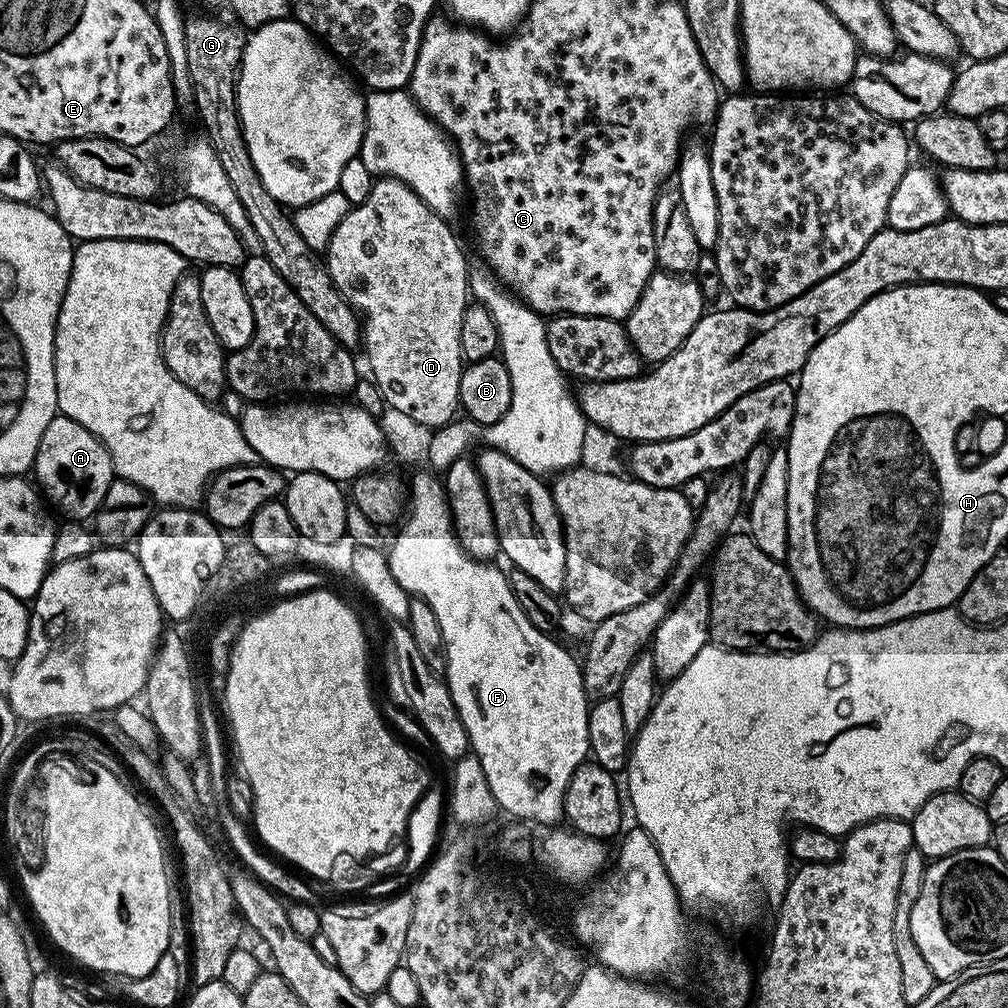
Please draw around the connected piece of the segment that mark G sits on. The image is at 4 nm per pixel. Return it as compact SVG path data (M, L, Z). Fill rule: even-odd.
M189 15L184 21L192 99L194 109L204 123L203 135L214 154L218 154L218 162L222 162L222 170L226 170L226 178L230 186L234 186L234 194L238 194L246 210L246 218L250 218L250 226L254 226L254 234L258 234L260 252L270 262L270 266L274 266L274 270L286 278L290 290L302 298L306 310L310 310L310 314L314 314L314 318L326 326L328 333L340 345L349 350L359 349L362 344L362 320L357 309L336 289L328 273L327 263L314 249L306 246L306 238L298 234L295 219L284 205L272 197L270 190L262 186L262 178L258 170L254 170L236 105L236 77L240 75L246 32L239 23L231 23L227 24L216 16Z

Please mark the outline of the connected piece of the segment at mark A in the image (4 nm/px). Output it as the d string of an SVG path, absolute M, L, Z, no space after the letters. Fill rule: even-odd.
M63 414L52 419L42 434L42 442L38 442L35 472L35 483L42 489L43 495L49 501L52 499L68 515L65 517L76 522L87 521L87 516L88 519L95 517L114 479L112 459L104 443L90 434L86 426Z

